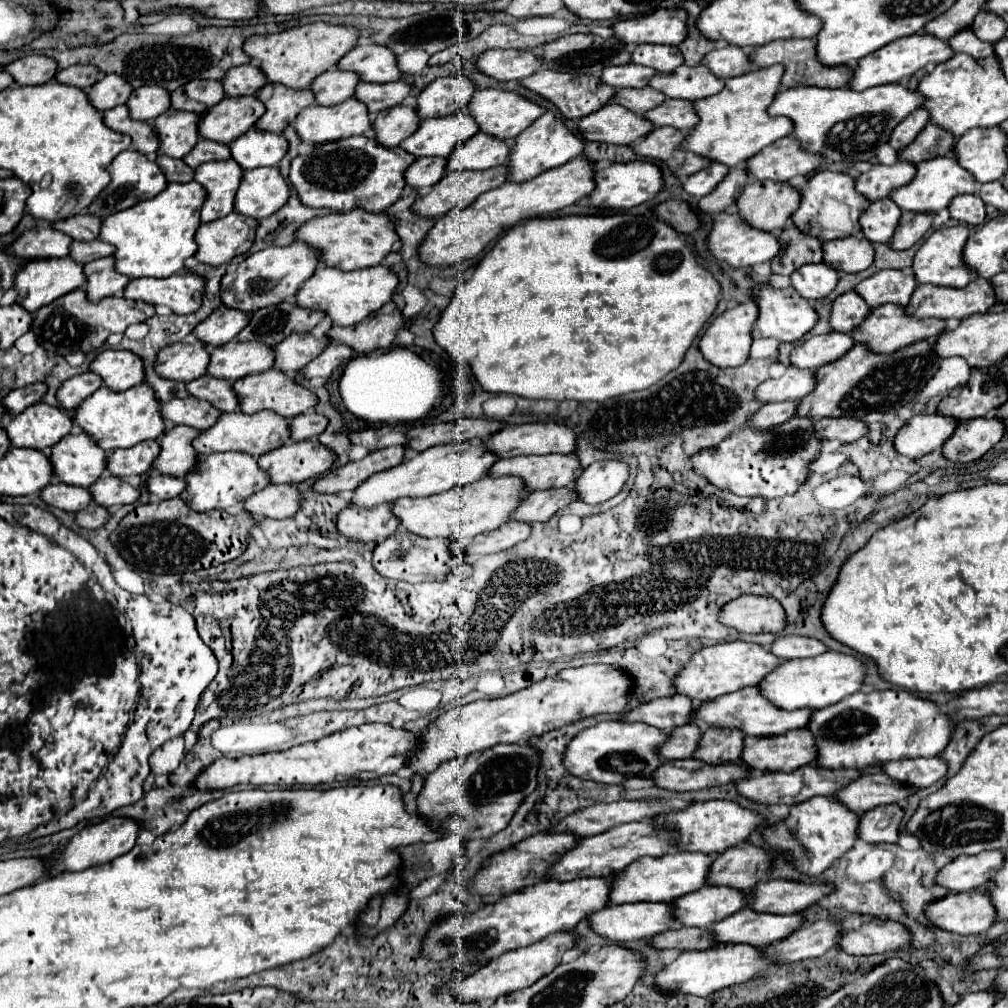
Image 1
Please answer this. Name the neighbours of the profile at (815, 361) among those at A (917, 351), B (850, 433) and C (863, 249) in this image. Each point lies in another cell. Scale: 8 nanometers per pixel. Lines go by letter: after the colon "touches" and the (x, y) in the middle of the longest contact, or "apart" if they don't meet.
A: touches (835, 360)
B: apart
C: apart

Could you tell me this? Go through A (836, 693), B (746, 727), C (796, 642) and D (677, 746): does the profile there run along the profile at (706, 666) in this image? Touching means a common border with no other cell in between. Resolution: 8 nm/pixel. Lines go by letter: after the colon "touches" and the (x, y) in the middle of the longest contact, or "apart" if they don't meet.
A: touches (769, 672)
B: touches (725, 694)
C: touches (775, 655)
D: apart

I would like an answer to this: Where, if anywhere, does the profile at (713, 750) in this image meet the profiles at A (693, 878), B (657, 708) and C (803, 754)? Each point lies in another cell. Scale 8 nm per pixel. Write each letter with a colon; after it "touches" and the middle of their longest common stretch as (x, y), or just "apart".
A: apart
B: apart
C: touches (741, 749)

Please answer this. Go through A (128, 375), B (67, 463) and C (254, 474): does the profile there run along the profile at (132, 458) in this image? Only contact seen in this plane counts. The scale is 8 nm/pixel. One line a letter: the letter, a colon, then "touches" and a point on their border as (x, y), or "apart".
A: apart
B: touches (106, 462)
C: apart

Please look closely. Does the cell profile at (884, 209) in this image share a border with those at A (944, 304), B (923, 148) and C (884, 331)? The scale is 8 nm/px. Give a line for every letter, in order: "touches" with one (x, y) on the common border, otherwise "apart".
A: apart
B: apart
C: apart

